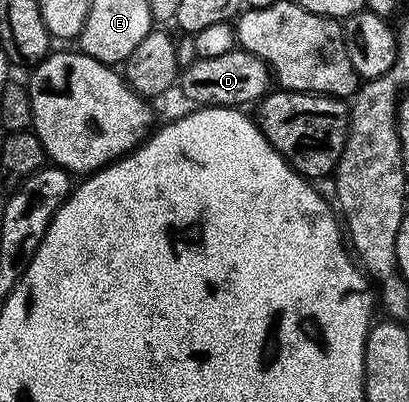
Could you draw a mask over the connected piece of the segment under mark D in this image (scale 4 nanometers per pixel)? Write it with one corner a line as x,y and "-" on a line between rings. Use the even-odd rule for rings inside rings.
235,48
224,52
220,56
212,56
211,58
197,57
190,66
181,67
180,73
177,75
176,86
177,89
182,89
182,94
188,101
194,102
190,104
242,108
247,105
245,102
257,103
271,89
272,71
265,62
262,62
256,56
252,56
244,49

